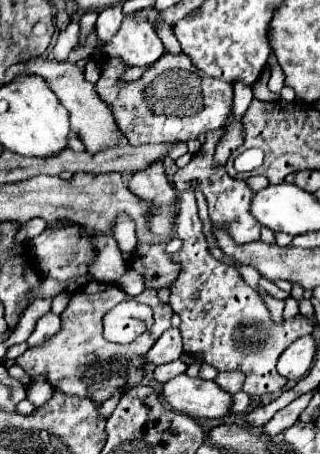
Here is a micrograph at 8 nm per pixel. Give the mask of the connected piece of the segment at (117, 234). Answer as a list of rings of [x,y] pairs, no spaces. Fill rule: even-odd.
[[[127,214],[119,216],[119,220],[115,220],[115,224],[113,224],[113,238],[117,240],[119,250],[121,250],[123,254],[135,250],[135,244],[137,244],[135,222],[133,222]]]

